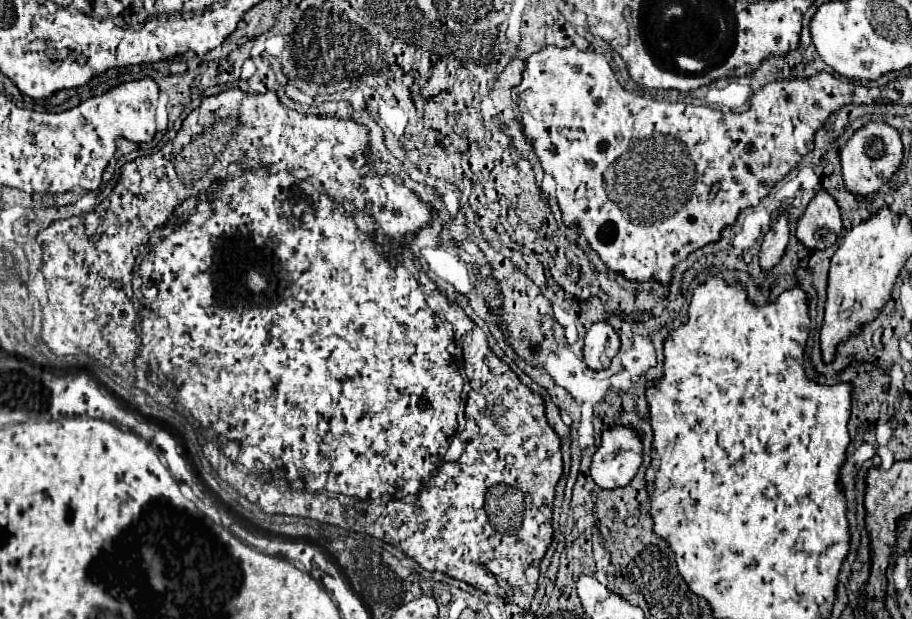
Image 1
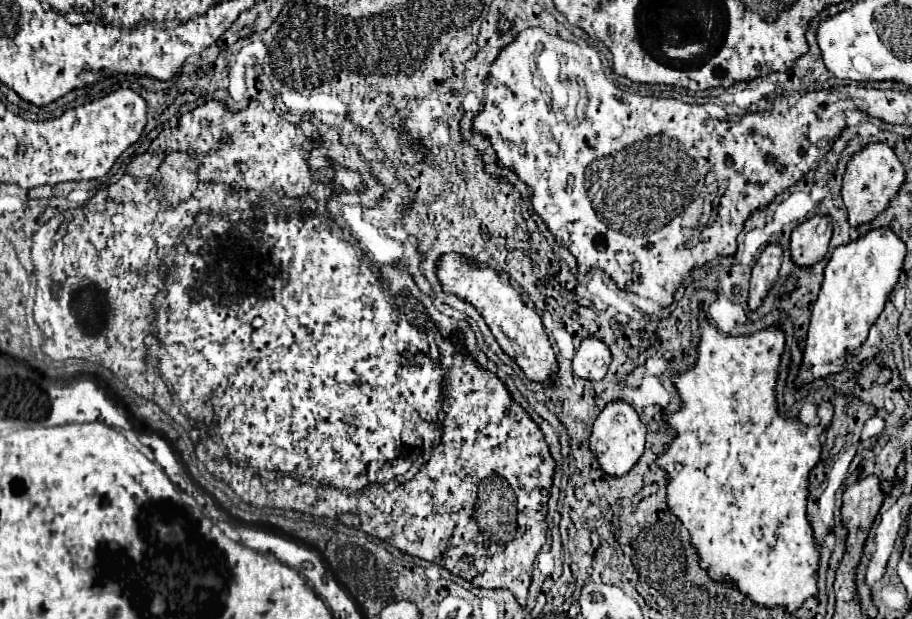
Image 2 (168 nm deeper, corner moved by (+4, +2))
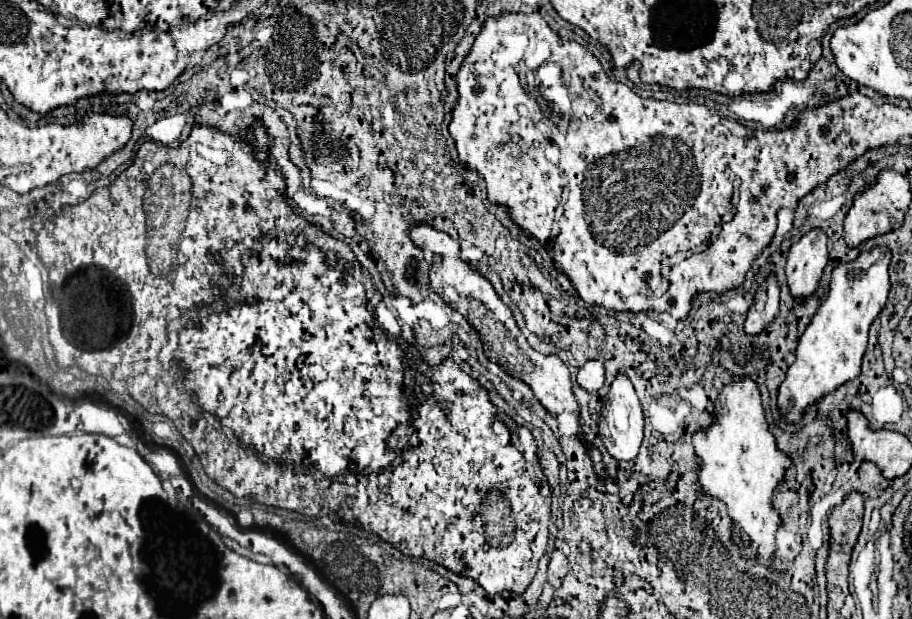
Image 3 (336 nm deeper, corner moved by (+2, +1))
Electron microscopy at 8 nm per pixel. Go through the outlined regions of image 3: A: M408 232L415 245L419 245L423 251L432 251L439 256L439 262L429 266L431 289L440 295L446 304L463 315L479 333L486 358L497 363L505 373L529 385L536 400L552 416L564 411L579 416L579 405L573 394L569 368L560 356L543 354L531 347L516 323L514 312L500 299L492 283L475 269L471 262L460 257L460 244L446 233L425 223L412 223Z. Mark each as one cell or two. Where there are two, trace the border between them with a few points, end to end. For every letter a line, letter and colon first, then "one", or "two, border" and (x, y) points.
A: one

